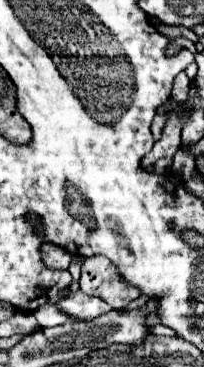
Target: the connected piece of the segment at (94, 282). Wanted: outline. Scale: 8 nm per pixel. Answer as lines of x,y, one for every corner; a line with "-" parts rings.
100,255
84,259
80,289
88,295
100,297
112,309
124,309
130,301
140,297
134,285
126,285
126,281
118,277
118,269
110,265
110,259

